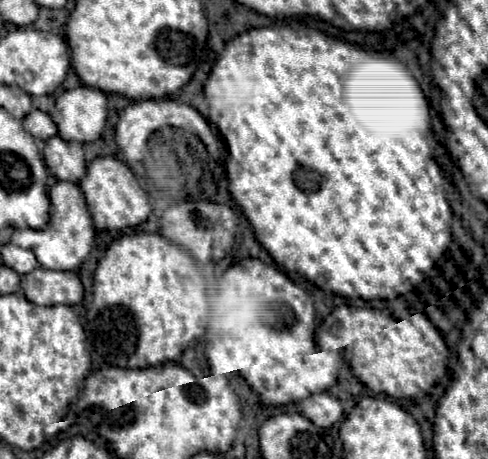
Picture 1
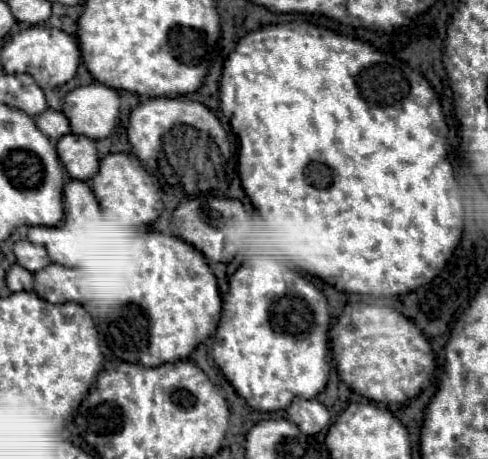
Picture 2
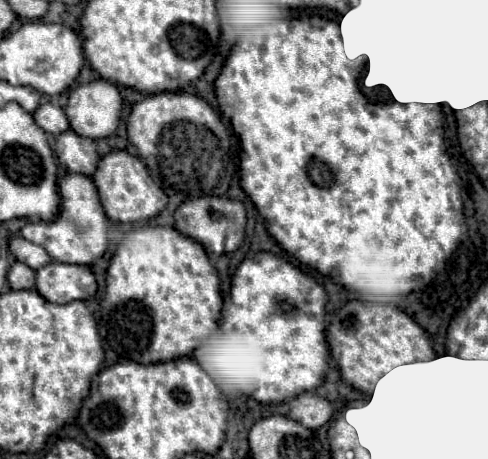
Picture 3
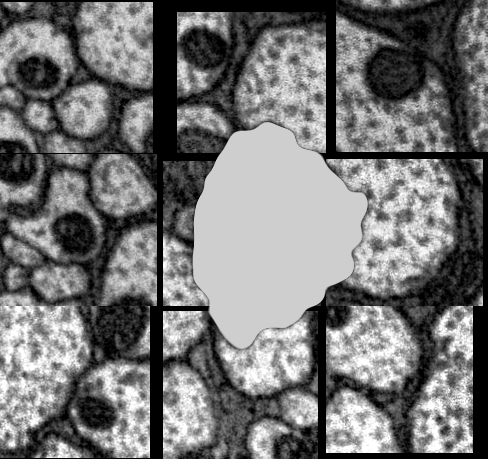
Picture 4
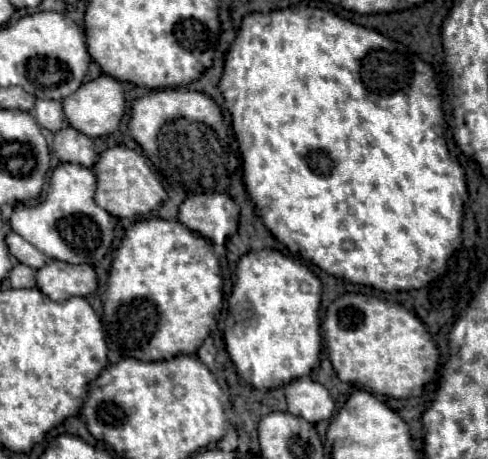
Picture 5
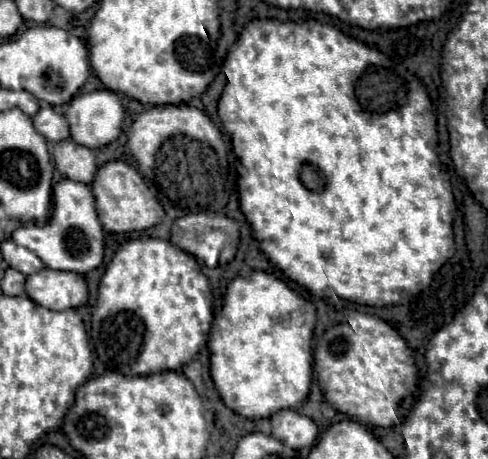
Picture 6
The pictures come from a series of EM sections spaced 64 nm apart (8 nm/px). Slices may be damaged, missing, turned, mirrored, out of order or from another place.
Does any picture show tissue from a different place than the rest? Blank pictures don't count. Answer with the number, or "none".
none

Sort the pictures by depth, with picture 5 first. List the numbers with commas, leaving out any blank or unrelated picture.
5, 4, 6, 3, 1, 2

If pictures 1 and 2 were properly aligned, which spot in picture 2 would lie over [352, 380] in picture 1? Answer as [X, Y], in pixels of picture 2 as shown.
[339, 384]

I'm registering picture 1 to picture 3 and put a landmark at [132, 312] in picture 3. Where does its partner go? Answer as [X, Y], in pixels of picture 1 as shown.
[119, 316]

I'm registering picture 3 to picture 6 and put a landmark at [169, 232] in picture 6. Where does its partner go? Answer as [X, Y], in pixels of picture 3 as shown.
[174, 218]

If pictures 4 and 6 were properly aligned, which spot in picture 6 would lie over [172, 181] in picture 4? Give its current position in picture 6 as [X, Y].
[174, 188]

